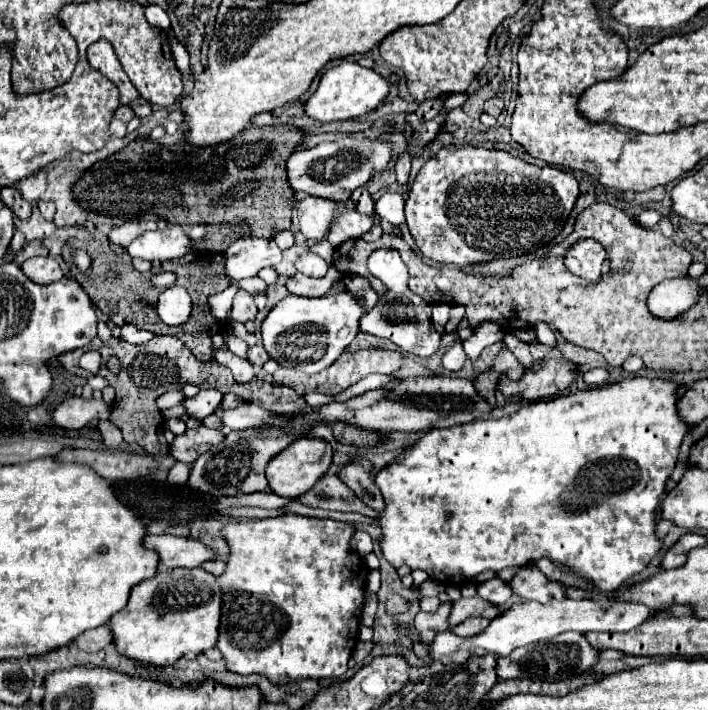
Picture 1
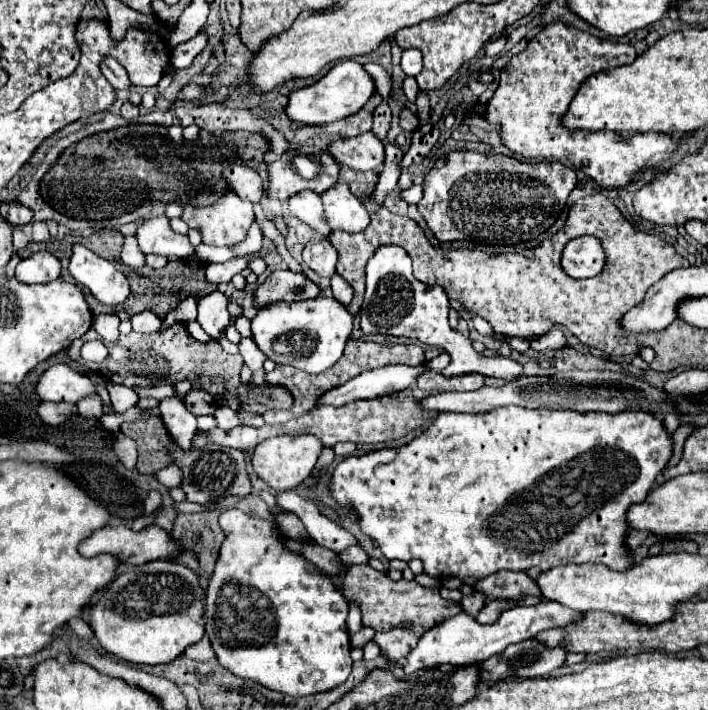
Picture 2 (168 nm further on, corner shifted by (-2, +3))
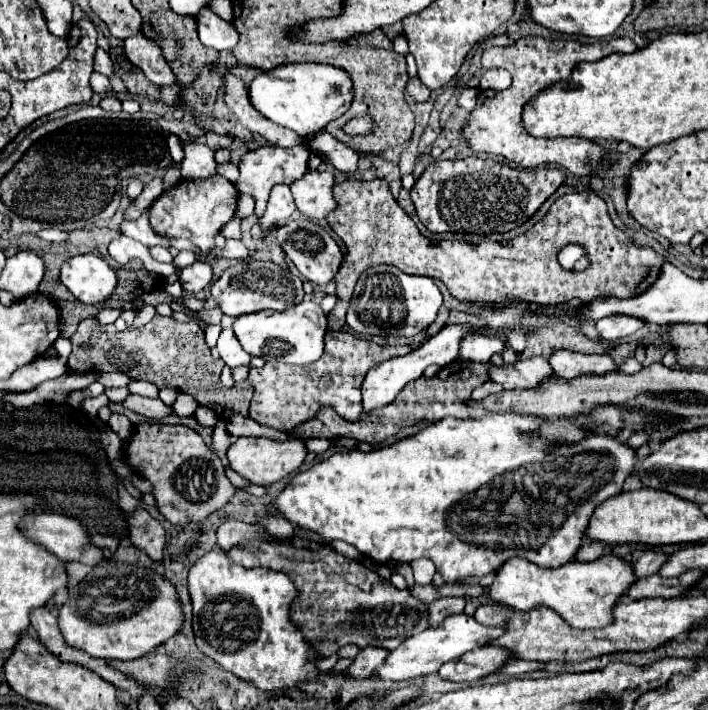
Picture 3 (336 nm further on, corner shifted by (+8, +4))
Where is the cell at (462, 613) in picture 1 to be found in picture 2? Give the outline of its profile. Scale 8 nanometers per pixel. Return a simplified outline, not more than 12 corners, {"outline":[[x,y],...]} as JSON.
{"outline":[[354,565],[344,595],[362,607],[362,623],[388,631],[408,623],[424,633],[462,605],[440,587],[392,581]]}

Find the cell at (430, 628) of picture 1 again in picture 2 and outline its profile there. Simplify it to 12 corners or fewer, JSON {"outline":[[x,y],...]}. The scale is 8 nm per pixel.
{"outline":[[404,625],[374,635],[382,655],[406,657],[420,635]]}

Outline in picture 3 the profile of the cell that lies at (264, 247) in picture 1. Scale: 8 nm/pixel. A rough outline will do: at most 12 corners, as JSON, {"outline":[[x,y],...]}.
{"outline":[[204,260],[178,274],[184,292],[198,294],[212,282]]}

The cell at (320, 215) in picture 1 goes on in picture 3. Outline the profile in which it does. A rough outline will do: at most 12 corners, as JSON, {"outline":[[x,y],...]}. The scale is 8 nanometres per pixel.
{"outline":[[284,184],[270,192],[262,228],[288,220],[296,210],[292,192]]}

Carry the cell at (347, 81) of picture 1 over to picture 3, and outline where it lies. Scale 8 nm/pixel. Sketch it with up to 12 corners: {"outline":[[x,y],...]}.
{"outline":[[286,62],[258,72],[250,104],[300,136],[352,102],[348,72]]}

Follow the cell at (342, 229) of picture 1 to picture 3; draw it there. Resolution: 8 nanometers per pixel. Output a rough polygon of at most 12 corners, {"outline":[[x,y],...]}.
{"outline":[[310,170],[290,184],[296,206],[320,222],[336,202],[334,176]]}

